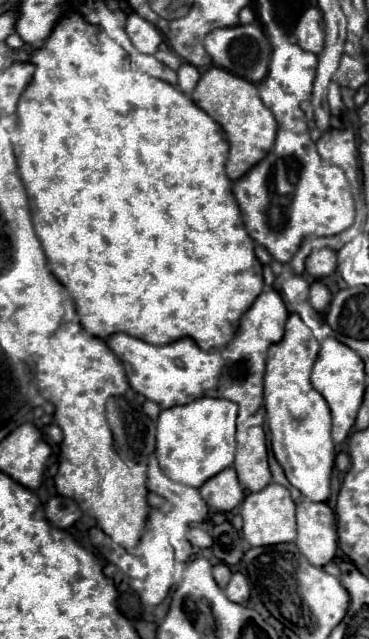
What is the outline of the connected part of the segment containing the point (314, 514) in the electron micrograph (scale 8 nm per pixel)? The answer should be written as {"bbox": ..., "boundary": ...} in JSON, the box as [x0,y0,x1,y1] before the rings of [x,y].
{"bbox":[297,499,337,567],"boundary":[[[303,499],[297,505],[297,547],[317,567],[337,555],[335,513],[327,503]]]}

